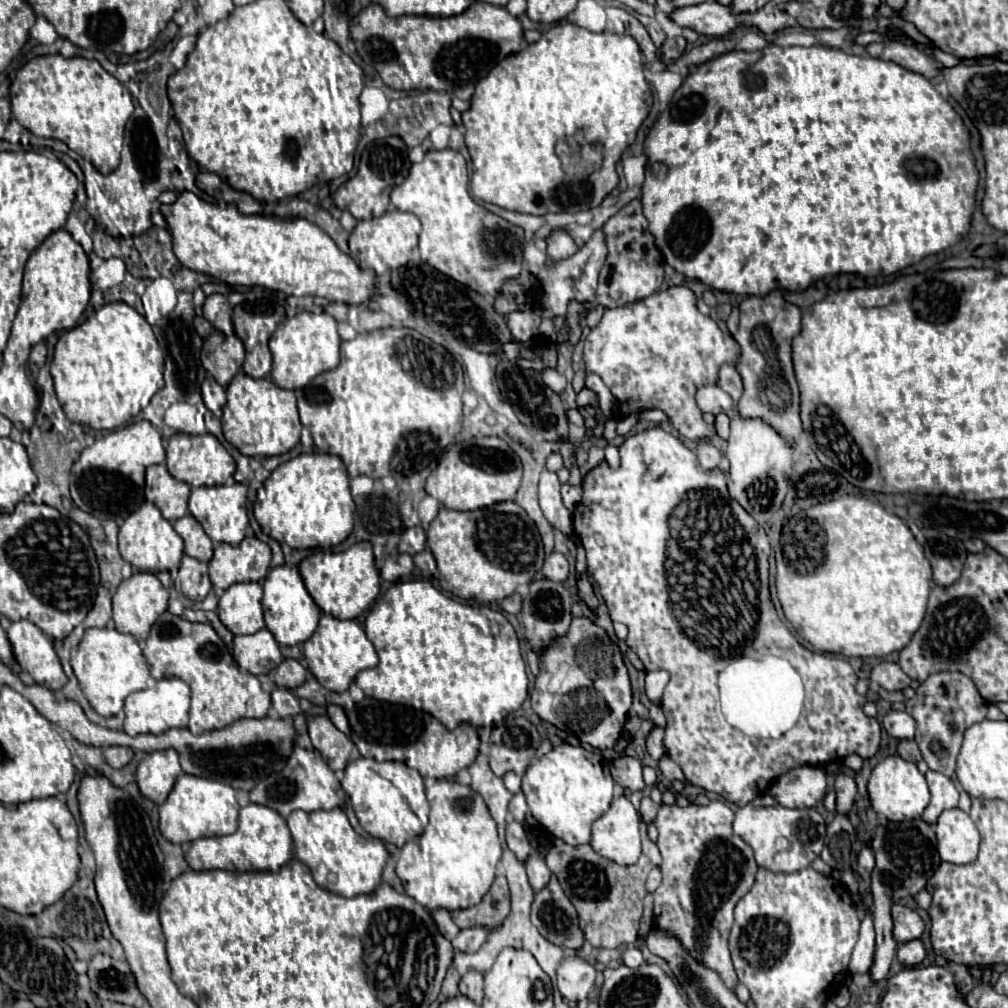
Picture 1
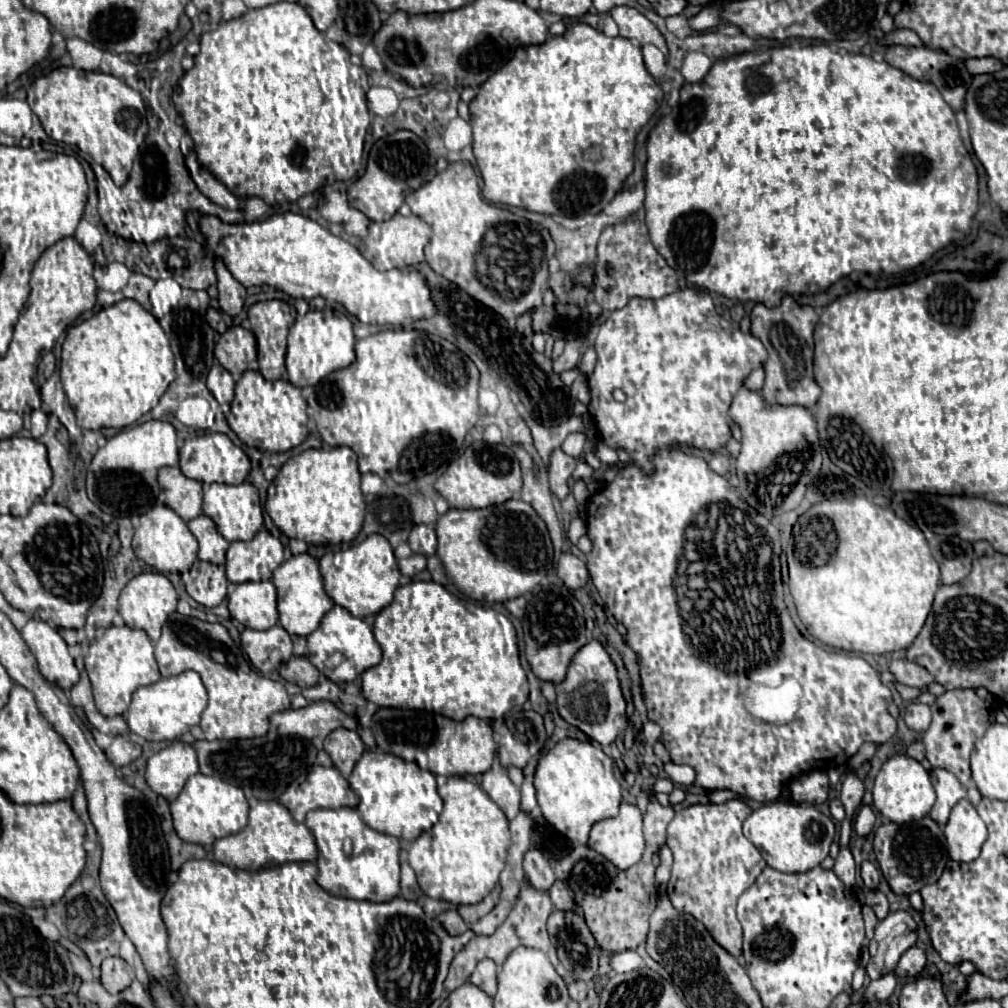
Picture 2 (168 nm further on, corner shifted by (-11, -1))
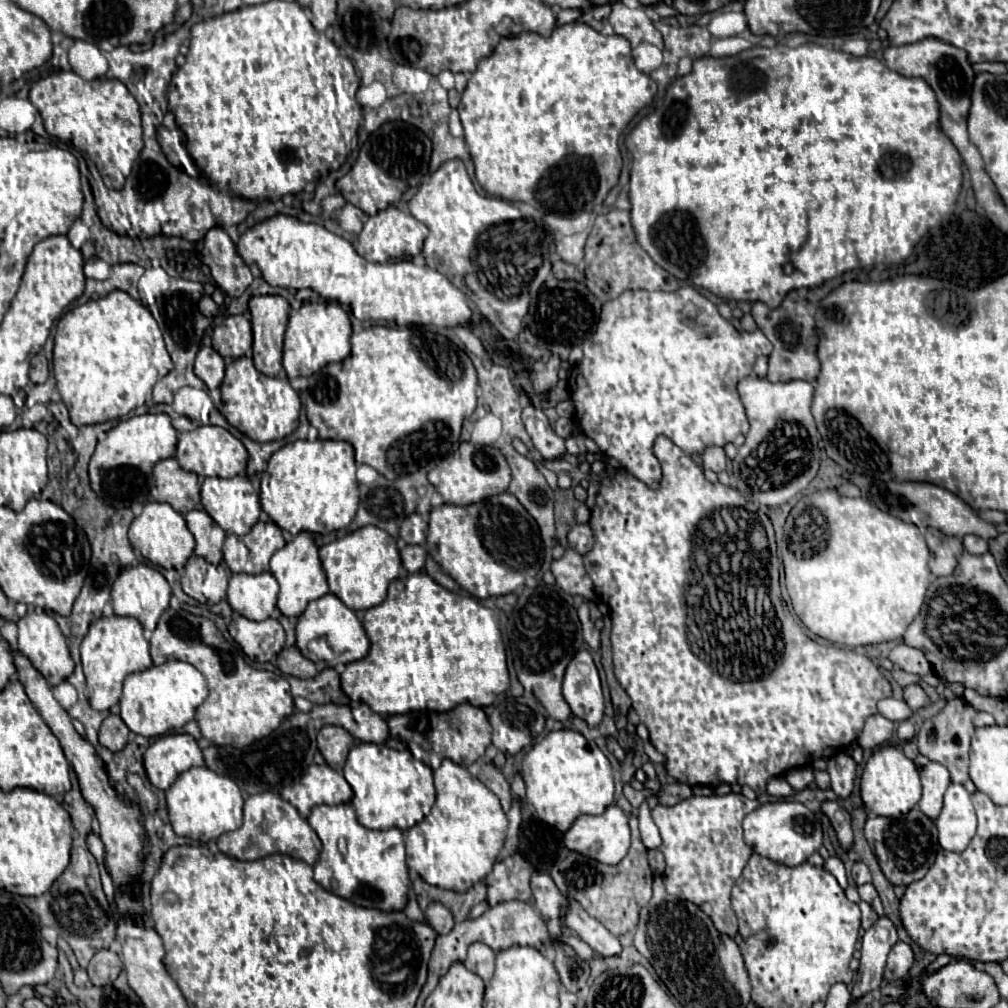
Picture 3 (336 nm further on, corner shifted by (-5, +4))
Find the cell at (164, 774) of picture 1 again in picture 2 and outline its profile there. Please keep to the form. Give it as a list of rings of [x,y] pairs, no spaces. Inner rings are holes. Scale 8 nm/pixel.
[[[173,741],[147,761],[145,779],[149,787],[169,803],[177,799],[185,781],[199,771],[195,749],[189,743]]]

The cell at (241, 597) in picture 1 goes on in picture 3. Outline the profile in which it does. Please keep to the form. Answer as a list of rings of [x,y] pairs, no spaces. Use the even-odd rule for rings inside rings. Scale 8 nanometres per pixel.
[[[271,572],[233,574],[227,600],[235,612],[249,620],[265,620],[275,614],[279,584]]]

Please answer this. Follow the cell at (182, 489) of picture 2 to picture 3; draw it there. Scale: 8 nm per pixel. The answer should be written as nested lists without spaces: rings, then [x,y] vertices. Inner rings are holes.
[[[175,458],[157,462],[151,476],[155,482],[150,490],[152,501],[167,502],[183,516],[199,508],[199,478],[197,474],[183,470]]]

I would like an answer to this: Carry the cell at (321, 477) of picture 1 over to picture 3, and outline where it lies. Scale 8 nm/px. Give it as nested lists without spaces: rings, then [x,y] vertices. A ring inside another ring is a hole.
[[[317,438],[313,442],[297,440],[285,444],[269,458],[265,480],[260,485],[260,504],[281,530],[293,536],[301,530],[329,534],[347,528],[359,504],[355,470],[355,452],[349,442]]]

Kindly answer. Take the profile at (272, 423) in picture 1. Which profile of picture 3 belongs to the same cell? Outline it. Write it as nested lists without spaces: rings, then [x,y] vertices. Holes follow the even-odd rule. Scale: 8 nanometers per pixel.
[[[241,356],[227,364],[225,378],[221,384],[221,400],[223,400],[221,414],[227,418],[227,422],[255,442],[281,440],[289,436],[299,422],[301,400],[297,390],[293,390],[287,380],[261,374],[253,366],[253,360],[247,356]]]

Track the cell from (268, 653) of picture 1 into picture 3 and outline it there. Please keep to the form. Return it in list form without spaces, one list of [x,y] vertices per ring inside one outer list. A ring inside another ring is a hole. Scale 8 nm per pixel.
[[[235,614],[229,624],[229,634],[255,662],[271,662],[285,646],[285,630],[275,618],[255,622]]]

